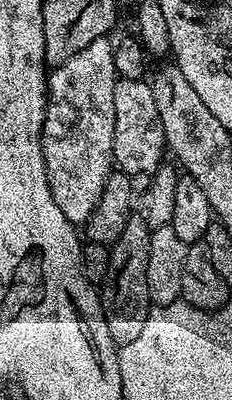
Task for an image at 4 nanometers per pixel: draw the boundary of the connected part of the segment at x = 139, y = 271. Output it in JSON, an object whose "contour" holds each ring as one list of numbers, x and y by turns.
{"contour":[[130,216,119,232,119,240,109,247,109,267,105,281,100,283,101,310,107,320,107,332,111,332,113,345,120,348,143,332,143,323,151,309,147,292,147,256,151,256,151,231,144,217]]}

